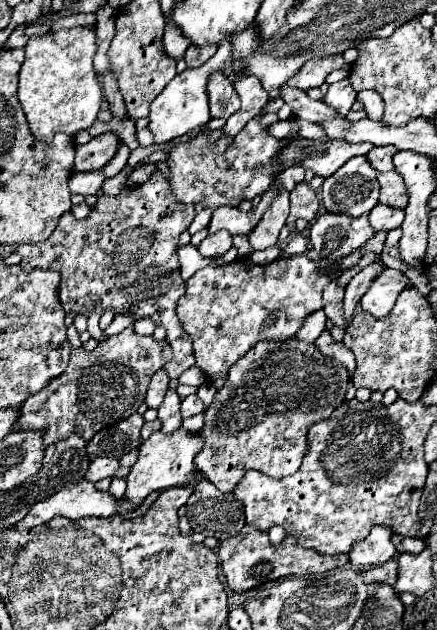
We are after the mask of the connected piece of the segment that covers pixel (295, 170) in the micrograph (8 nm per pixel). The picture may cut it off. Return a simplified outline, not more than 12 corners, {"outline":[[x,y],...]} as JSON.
{"outline":[[290,167],[276,179],[292,191],[304,179],[304,167]]}

